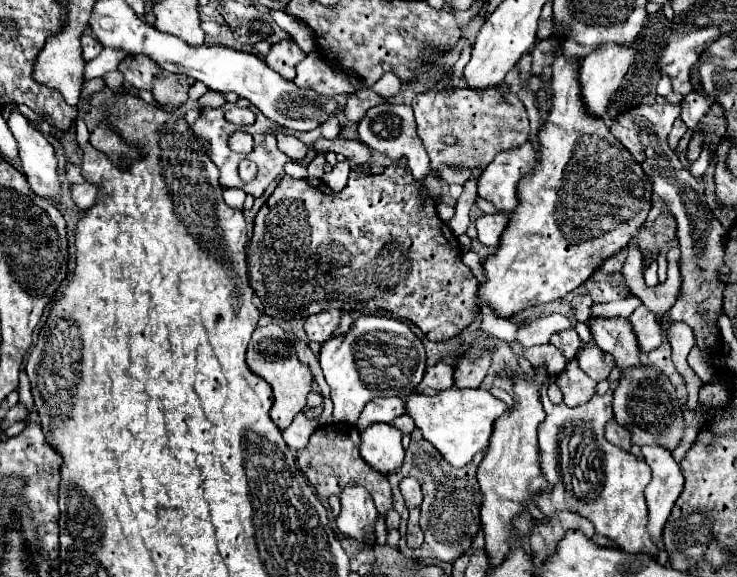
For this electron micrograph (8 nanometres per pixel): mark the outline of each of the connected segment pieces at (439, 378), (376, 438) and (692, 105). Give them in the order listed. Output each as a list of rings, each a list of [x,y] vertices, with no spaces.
[[[438,362],[434,366],[430,366],[424,372],[424,378],[418,386],[418,390],[422,392],[424,388],[434,388],[434,390],[446,390],[454,386],[454,366],[446,364],[446,362]]]
[[[374,424],[362,430],[362,458],[384,476],[396,474],[404,460],[402,432],[390,424]]]
[[[688,94],[684,100],[682,100],[682,120],[684,120],[684,124],[688,126],[688,132],[684,134],[684,138],[680,140],[680,144],[678,144],[678,150],[680,152],[686,152],[686,148],[688,148],[688,142],[690,142],[690,136],[694,134],[694,126],[698,124],[698,120],[706,114],[706,110],[710,108],[710,98],[702,98],[702,96],[698,96],[698,94]]]

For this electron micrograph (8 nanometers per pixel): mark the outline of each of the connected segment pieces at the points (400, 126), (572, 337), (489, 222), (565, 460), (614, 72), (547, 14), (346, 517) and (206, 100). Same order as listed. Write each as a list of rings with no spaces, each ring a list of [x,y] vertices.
[[[380,104],[380,106],[374,106],[366,112],[366,116],[358,122],[358,134],[360,134],[360,140],[380,152],[380,154],[386,154],[388,158],[392,160],[400,160],[400,158],[406,158],[406,164],[412,172],[412,176],[416,180],[424,180],[428,170],[430,170],[430,160],[428,160],[428,154],[416,134],[416,122],[414,122],[414,114],[412,114],[412,106],[404,106],[404,104]]]
[[[570,328],[570,330],[562,330],[562,332],[552,334],[550,344],[556,346],[556,348],[560,348],[562,354],[564,354],[564,358],[566,358],[566,362],[570,362],[570,360],[574,360],[574,356],[576,356],[576,350],[578,350],[578,346],[580,346],[580,338],[578,338],[578,334]]]
[[[484,214],[474,224],[478,230],[478,240],[482,244],[486,244],[488,248],[498,248],[500,234],[504,232],[504,228],[508,224],[508,216],[506,214],[492,214],[492,216]]]
[[[549,379],[540,388],[540,400],[546,412],[546,420],[540,426],[540,448],[542,472],[552,484],[552,490],[542,492],[534,504],[546,516],[558,510],[576,512],[588,518],[598,534],[618,542],[624,552],[648,552],[656,556],[658,548],[646,530],[648,508],[644,488],[650,482],[650,466],[604,438],[604,424],[612,418],[612,390],[604,396],[594,396],[582,406],[568,408],[564,402],[550,402],[548,385]]]
[[[602,44],[602,48],[596,48],[580,62],[580,88],[590,114],[594,116],[606,114],[606,106],[612,94],[622,86],[622,78],[632,66],[634,56],[636,56],[636,48],[626,48],[624,44]]]
[[[546,4],[542,8],[542,16],[540,16],[540,24],[538,24],[538,40],[546,40],[550,36],[554,36],[554,16],[552,16],[552,4]]]
[[[348,484],[342,490],[340,506],[342,510],[336,516],[338,530],[358,542],[364,542],[364,530],[376,524],[376,514],[378,514],[370,492],[366,492],[366,488],[362,486]]]
[[[208,90],[208,92],[198,100],[198,104],[200,104],[202,108],[206,108],[206,106],[210,106],[210,108],[220,108],[224,102],[226,102],[224,94],[214,92],[214,90]]]

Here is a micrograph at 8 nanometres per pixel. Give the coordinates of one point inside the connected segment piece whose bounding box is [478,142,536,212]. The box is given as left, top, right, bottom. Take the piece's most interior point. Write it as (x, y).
(497, 184)

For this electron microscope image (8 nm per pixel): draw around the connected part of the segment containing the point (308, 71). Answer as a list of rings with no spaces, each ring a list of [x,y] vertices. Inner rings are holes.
[[[310,52],[302,64],[298,64],[298,74],[294,84],[300,88],[314,88],[324,96],[338,96],[338,94],[354,94],[356,86],[346,78],[346,74],[324,60],[318,52]]]

